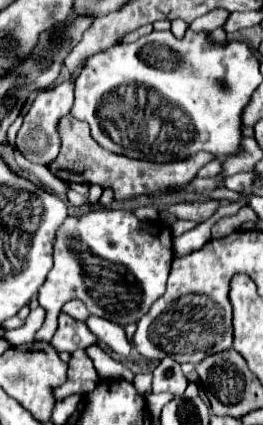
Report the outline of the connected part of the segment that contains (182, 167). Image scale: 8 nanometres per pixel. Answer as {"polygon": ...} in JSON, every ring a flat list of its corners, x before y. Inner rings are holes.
{"polygon":[[63,116,57,124,59,138,61,138,61,152,59,156,47,164,51,174,65,182,85,182,85,184,99,184,101,188,113,188,115,200,129,200,137,198,143,194,155,194,161,190,167,190,171,184,175,186,185,186,191,182,201,166,211,162,211,154,195,154,187,160,179,162,169,162,169,164,157,164,157,162,147,162,147,160,133,160,127,156,113,154,105,150,99,142,93,140,91,130,87,122,75,120,73,116]]}

